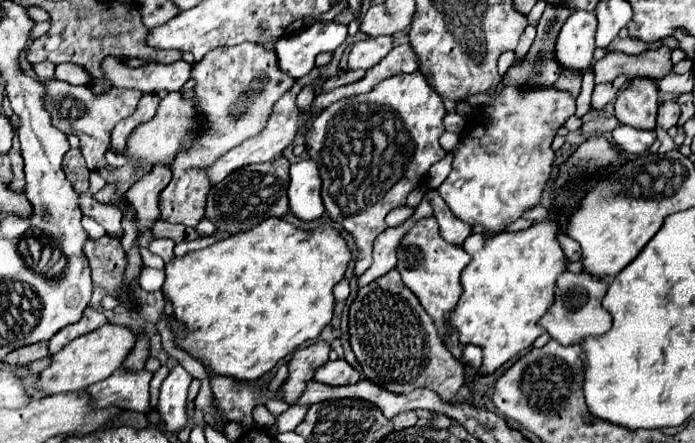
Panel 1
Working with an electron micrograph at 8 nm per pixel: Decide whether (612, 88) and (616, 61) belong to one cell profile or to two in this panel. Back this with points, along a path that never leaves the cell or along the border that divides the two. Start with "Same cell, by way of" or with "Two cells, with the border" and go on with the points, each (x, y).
Two cells, with the border (596, 84), (609, 83), (620, 77), (627, 77), (630, 79)

